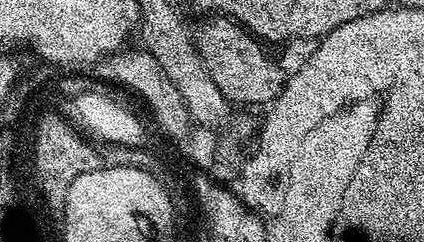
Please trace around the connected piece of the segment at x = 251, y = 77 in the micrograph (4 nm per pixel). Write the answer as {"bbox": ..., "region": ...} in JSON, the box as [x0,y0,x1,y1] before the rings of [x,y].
{"bbox":[195,16,286,104],"region":[[[213,16],[195,32],[197,50],[215,86],[228,100],[235,104],[272,103],[283,90],[286,72],[275,64],[263,50],[264,45],[250,31],[229,16]]]}

